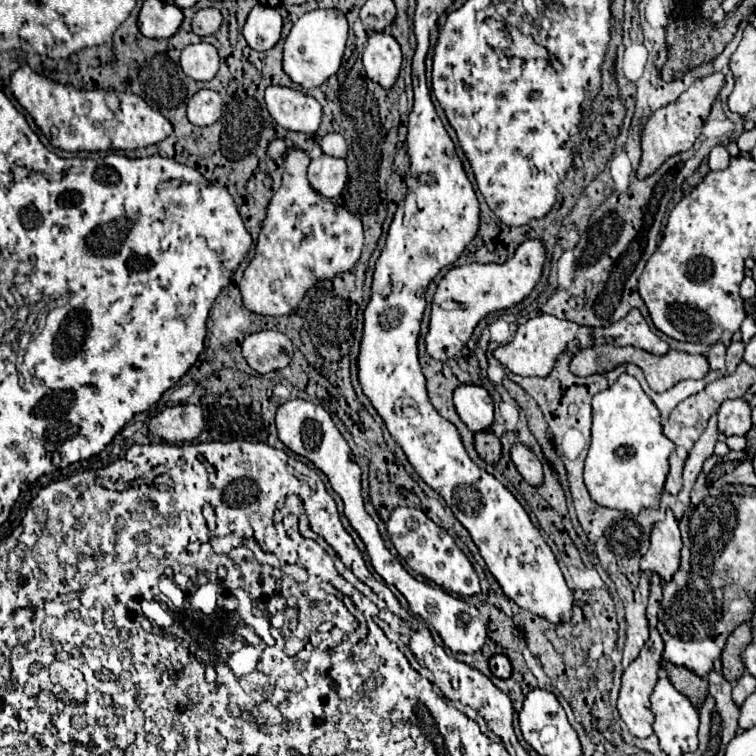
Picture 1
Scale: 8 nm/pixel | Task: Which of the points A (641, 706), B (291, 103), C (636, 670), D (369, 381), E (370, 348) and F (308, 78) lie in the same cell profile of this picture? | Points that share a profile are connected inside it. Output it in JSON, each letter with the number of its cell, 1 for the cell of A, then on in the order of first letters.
{"A":1,"B":2,"C":1,"D":3,"E":3,"F":4}

